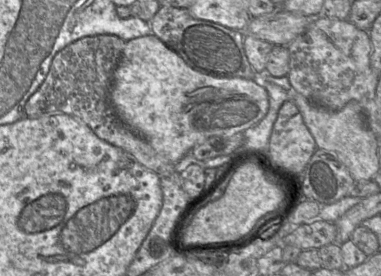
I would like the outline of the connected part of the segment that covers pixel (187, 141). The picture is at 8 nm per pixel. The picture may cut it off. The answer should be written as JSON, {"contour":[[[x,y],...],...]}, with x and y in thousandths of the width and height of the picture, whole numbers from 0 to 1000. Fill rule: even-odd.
{"contour":[[[396,123],[352,138],[331,152],[312,232],[299,261],[294,322],[289,330],[289,377],[310,431],[346,475],[375,496],[415,558],[430,565],[454,591],[472,591],[472,583],[499,554],[514,525],[530,518],[541,504],[556,493],[638,482],[646,467],[680,446],[703,406],[706,351],[698,322],[688,312],[685,283],[675,264],[667,286],[630,279],[575,283],[525,264],[496,243],[459,185],[430,159],[415,134]]]}

